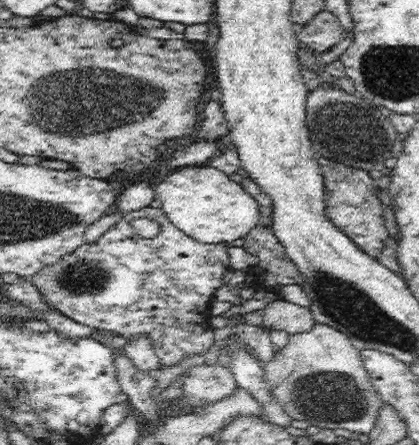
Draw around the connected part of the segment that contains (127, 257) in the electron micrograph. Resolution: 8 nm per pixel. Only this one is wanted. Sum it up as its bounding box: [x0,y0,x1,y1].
[31,206,231,369]

